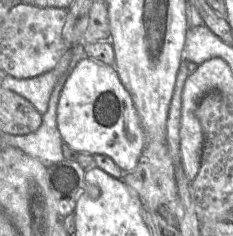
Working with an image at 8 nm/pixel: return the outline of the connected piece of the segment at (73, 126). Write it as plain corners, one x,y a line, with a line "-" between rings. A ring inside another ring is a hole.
86,57
80,60
62,89
57,106
57,127
64,143
79,153
109,156
121,170
134,169
147,145
140,118
130,93
120,81
113,64
105,64
97,59

